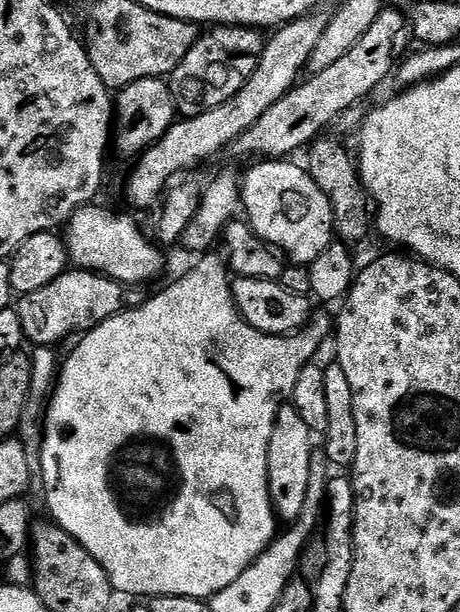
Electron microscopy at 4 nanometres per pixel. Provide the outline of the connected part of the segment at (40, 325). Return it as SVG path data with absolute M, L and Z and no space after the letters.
M67 269L52 284L46 284L37 292L23 294L17 299L16 309L22 324L22 337L35 347L57 347L69 334L94 329L114 314L121 314L123 283L93 270Z

